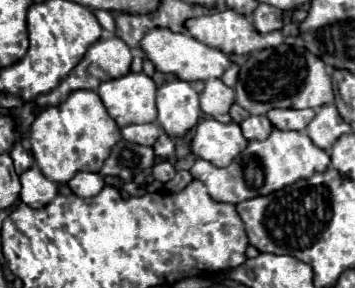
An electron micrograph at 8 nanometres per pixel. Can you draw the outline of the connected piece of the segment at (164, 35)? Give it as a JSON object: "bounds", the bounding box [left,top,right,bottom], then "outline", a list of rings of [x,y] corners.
{"bounds":[140,28,230,82],"outline":[[[154,28],[154,30],[146,32],[144,38],[140,40],[140,50],[146,54],[146,58],[154,64],[154,68],[158,72],[174,74],[174,76],[178,76],[180,80],[186,80],[186,82],[220,78],[224,74],[224,70],[230,66],[230,58],[224,52],[198,42],[196,38],[192,38],[188,34],[172,32],[172,30],[166,30],[166,28]]]}

